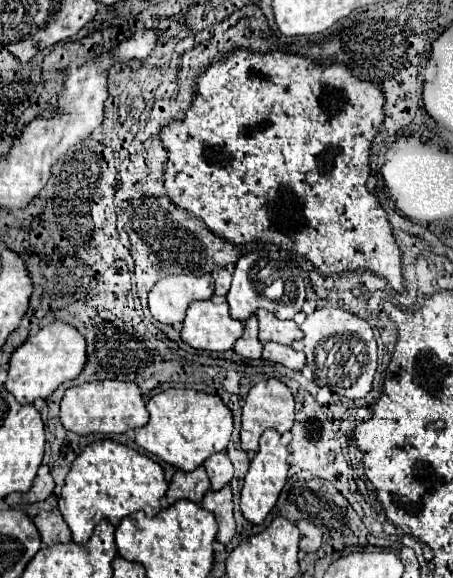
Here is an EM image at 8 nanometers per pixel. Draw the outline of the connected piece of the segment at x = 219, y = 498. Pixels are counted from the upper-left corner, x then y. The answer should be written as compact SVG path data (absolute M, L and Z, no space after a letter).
M224 486L224 490L220 492L208 492L202 500L202 506L204 510L212 512L220 530L218 530L218 536L216 540L220 544L230 544L230 540L234 538L236 534L236 522L234 522L234 516L232 516L232 492L230 492L230 486Z

